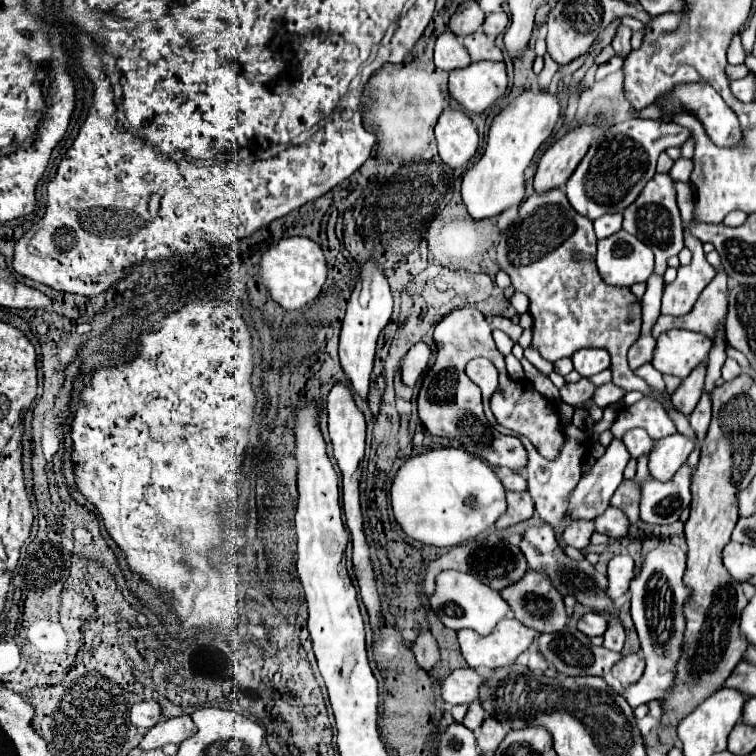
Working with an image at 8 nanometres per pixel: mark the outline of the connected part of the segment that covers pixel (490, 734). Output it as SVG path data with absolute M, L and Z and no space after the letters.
M489 716L489 718L485 718L485 722L483 722L483 726L481 726L481 734L479 734L479 738L477 738L477 744L479 744L479 748L485 752L485 754L491 754L491 752L495 752L497 750L497 746L501 744L501 740L505 738L505 728L501 726L501 722L499 720L495 720L493 716Z

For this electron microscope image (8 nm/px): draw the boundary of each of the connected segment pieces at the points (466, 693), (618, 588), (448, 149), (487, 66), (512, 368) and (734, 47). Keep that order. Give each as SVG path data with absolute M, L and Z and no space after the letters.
M473 668L455 670L443 678L441 696L447 704L471 704L479 700L479 688L485 684L485 678Z
M619 554L609 562L609 594L613 600L623 596L629 590L629 582L635 576L635 562L629 554Z
M447 108L435 126L435 136L439 158L451 168L465 166L479 146L477 128L463 110Z
M475 62L449 76L449 94L473 114L487 110L507 90L505 62Z
M509 354L509 356L505 358L505 362L507 362L507 372L509 372L511 378L523 378L523 376L525 376L521 362L519 362L513 354Z
M739 32L735 34L735 38L731 38L731 44L727 48L727 60L729 60L729 64L743 64L743 60L745 60L745 50L741 46Z

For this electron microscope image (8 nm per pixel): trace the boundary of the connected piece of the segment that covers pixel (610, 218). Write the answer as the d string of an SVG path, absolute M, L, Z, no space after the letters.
M607 214L603 218L597 218L595 220L595 234L597 238L607 238L615 232L621 230L621 214Z

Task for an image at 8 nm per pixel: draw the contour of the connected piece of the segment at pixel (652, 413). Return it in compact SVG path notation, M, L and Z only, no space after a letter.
M643 396L637 404L623 408L617 414L617 418L611 426L611 432L615 438L621 438L631 428L647 430L647 434L653 440L661 440L661 438L677 432L673 420L669 418L667 410L663 408L663 404L659 404L659 400L655 400L651 396Z

